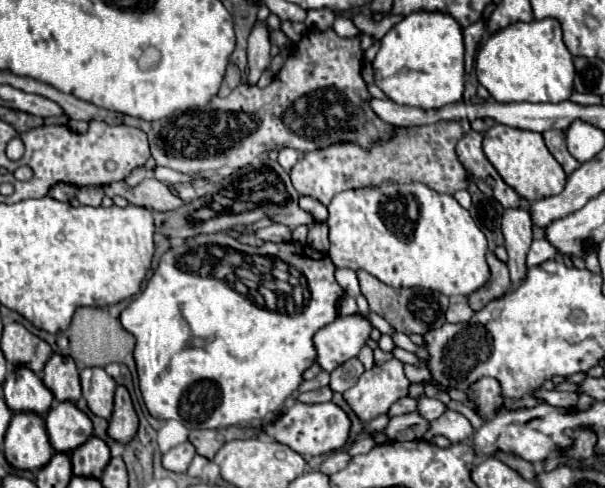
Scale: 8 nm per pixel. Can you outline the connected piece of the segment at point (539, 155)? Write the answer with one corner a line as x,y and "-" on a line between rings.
495,123
483,133
483,153
491,161
491,165
497,169
501,179
509,187
513,187
521,197
527,197
529,201
551,197
563,191
567,175
563,167
557,163
557,159
549,153
541,133
523,131
523,129

